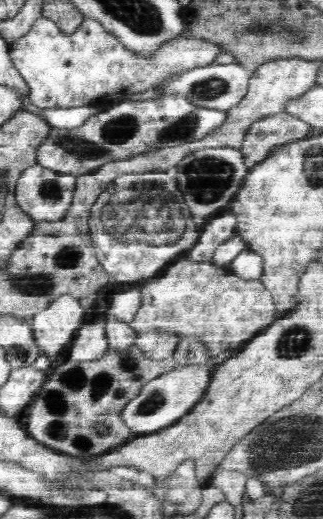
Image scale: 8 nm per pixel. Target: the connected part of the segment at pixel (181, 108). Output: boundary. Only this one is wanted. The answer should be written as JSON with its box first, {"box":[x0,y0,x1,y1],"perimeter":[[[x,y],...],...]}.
{"box":[35,93,224,176],"perimeter":[[[182,93],[161,94],[156,99],[144,101],[126,100],[93,113],[79,127],[50,128],[47,137],[37,145],[35,157],[37,163],[47,169],[75,176],[93,171],[107,161],[131,157],[147,149],[161,149],[201,139],[211,129],[219,127],[223,117],[224,111],[195,105]]]}

